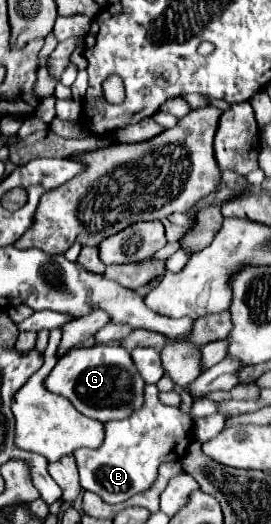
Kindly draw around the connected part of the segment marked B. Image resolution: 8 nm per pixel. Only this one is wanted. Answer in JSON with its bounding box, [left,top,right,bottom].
[74,386,194,504]

